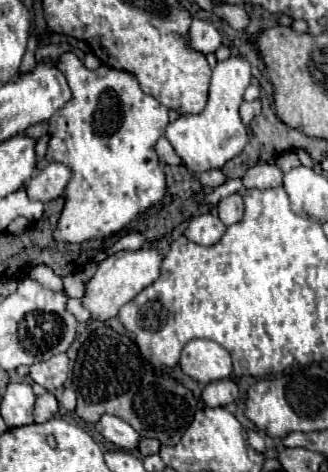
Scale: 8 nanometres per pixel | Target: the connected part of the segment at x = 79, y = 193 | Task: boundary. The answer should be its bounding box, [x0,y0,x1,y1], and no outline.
[47,54,169,242]

